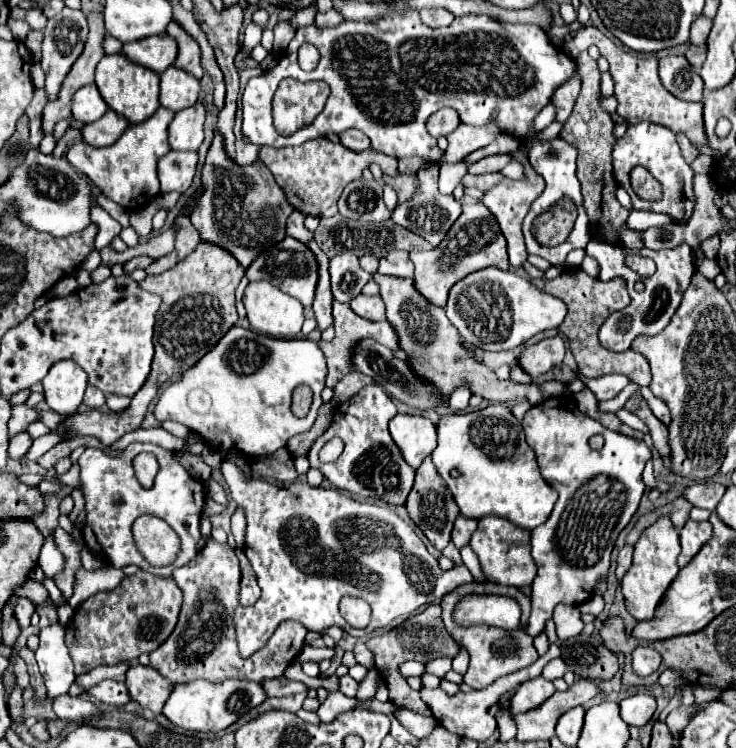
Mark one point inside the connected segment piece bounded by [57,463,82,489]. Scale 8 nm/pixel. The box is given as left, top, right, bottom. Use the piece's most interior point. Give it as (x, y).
(72, 478)

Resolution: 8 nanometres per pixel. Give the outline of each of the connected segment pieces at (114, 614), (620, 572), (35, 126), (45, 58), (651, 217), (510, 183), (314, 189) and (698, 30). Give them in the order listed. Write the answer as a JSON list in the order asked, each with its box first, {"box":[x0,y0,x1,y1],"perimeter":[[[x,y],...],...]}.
[{"box":[66,570,182,676],"perimeter":[[[138,570],[126,576],[118,588],[90,596],[66,626],[66,646],[74,662],[76,676],[100,664],[136,660],[142,652],[156,650],[174,630],[182,604],[182,592],[172,576],[156,576]]]},{"box":[616,546,634,578],"perimeter":[[[624,546],[622,550],[620,550],[620,554],[618,554],[618,568],[616,568],[616,576],[618,578],[622,578],[624,576],[624,572],[630,568],[630,564],[632,564],[632,552],[634,552],[634,546]]]},{"box":[30,116,44,148],"perimeter":[[[36,116],[32,122],[30,122],[30,142],[34,148],[40,146],[44,138],[44,130],[42,130],[42,116]]]},{"box":[42,8,88,102],"perimeter":[[[64,8],[58,16],[50,18],[46,28],[44,28],[44,42],[42,42],[42,70],[46,72],[46,96],[48,102],[54,102],[58,98],[62,80],[66,78],[66,74],[70,72],[72,64],[76,62],[76,58],[82,54],[84,44],[86,44],[86,36],[88,36],[88,24],[86,24],[86,16],[82,10],[70,10]]]},{"box":[626,210,670,230],"perimeter":[[[632,210],[630,216],[628,216],[628,222],[626,222],[630,230],[646,230],[646,228],[652,228],[652,226],[664,226],[664,224],[670,224],[668,216],[664,214],[656,214],[656,212],[648,212],[648,210]]]},{"box":[482,150,546,268],"perimeter":[[[522,150],[512,152],[510,158],[516,160],[516,162],[520,162],[520,164],[524,166],[524,178],[522,178],[522,180],[504,178],[500,184],[496,184],[494,188],[490,188],[490,190],[486,192],[486,196],[482,198],[482,202],[492,210],[492,214],[496,216],[496,220],[498,220],[498,224],[500,224],[500,228],[502,228],[502,234],[504,234],[506,240],[508,240],[508,254],[510,254],[510,258],[512,258],[510,264],[512,264],[514,268],[520,268],[520,266],[526,262],[526,256],[528,256],[528,254],[526,254],[526,246],[524,246],[524,236],[522,236],[522,220],[524,220],[524,216],[528,214],[530,204],[544,192],[546,182],[544,182],[544,178],[542,178],[540,174],[536,174],[536,170],[528,164],[528,158],[526,158],[526,154],[524,154]]]},{"box":[258,138,398,216],"perimeter":[[[316,138],[316,140],[308,140],[296,148],[260,148],[258,152],[258,160],[264,162],[264,166],[272,172],[274,180],[280,184],[280,188],[284,190],[288,202],[310,216],[334,216],[338,212],[336,202],[338,202],[338,194],[344,190],[346,184],[350,184],[352,180],[362,176],[362,170],[376,162],[378,166],[382,166],[382,172],[386,176],[398,176],[398,160],[386,154],[380,154],[372,148],[364,150],[364,152],[352,152],[348,148],[344,148],[342,144],[334,144],[328,138]]]},{"box":[690,16,712,44],"perimeter":[[[706,16],[696,18],[692,28],[690,28],[690,42],[692,44],[704,44],[710,30],[712,30],[712,18],[706,18]]]}]

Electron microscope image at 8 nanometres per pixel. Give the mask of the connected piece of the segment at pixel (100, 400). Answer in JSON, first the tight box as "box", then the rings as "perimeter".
{"box":[84,386,106,408],"perimeter":[[[88,386],[88,388],[86,388],[84,404],[86,404],[88,408],[102,408],[104,402],[106,402],[106,396],[104,396],[98,388],[94,388],[94,386]]]}

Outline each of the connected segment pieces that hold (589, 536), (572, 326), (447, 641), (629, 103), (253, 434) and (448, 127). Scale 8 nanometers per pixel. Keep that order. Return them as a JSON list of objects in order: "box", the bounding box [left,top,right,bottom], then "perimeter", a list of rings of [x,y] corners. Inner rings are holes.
[{"box":[522,396,650,638],"perimeter":[[[556,396],[552,400],[546,400],[532,410],[526,412],[522,420],[524,432],[526,432],[526,442],[528,446],[534,448],[540,472],[544,480],[558,492],[558,502],[550,514],[550,518],[532,530],[532,556],[538,564],[538,574],[532,582],[532,614],[528,620],[528,626],[524,632],[528,636],[536,638],[544,630],[544,622],[552,618],[552,610],[556,604],[568,604],[568,606],[578,606],[586,602],[594,594],[594,586],[600,578],[608,574],[610,568],[610,552],[614,548],[614,542],[620,534],[620,530],[630,522],[634,516],[638,502],[646,490],[642,482],[642,470],[644,464],[650,460],[650,448],[636,438],[628,438],[624,434],[616,434],[608,428],[604,428],[600,422],[584,416],[576,400],[572,396]],[[594,434],[604,436],[604,448],[602,450],[592,450],[588,446],[588,440]]]},{"box":[544,268,652,386],"perimeter":[[[568,268],[558,278],[546,280],[544,290],[548,294],[562,298],[568,304],[568,316],[560,324],[558,330],[560,330],[560,334],[566,334],[566,338],[570,342],[570,350],[572,350],[576,364],[578,364],[578,372],[582,376],[600,378],[600,376],[606,376],[606,374],[624,374],[640,386],[650,384],[650,380],[652,380],[650,366],[648,366],[648,360],[642,354],[636,354],[634,350],[626,350],[622,354],[616,354],[616,352],[602,348],[600,342],[598,342],[600,324],[612,312],[626,308],[626,304],[630,302],[630,296],[626,292],[626,282],[622,278],[616,278],[612,282],[602,282],[598,278],[590,278],[586,272],[582,272],[582,268]]]},{"box":[366,602,458,716],"perimeter":[[[440,602],[430,604],[422,614],[408,618],[404,624],[392,628],[390,632],[382,634],[382,636],[374,636],[366,642],[368,650],[374,654],[374,662],[376,668],[380,668],[380,676],[384,676],[384,682],[389,690],[389,698],[396,704],[404,704],[408,710],[414,710],[418,714],[430,716],[430,708],[426,702],[422,702],[420,692],[411,689],[406,678],[399,671],[400,664],[404,664],[406,660],[418,660],[418,662],[430,662],[434,658],[440,656],[450,656],[454,658],[458,654],[458,644],[454,642],[454,638],[446,632],[444,622],[442,622],[442,608]]]},{"box":[564,26,706,144],"perimeter":[[[586,26],[576,32],[576,36],[564,44],[564,52],[570,58],[576,58],[580,52],[588,50],[590,46],[598,46],[602,56],[610,62],[610,72],[614,74],[614,88],[618,108],[616,112],[624,116],[630,124],[636,122],[654,122],[670,128],[672,132],[684,132],[692,144],[706,144],[704,140],[704,122],[702,122],[702,104],[700,102],[686,102],[678,100],[662,86],[658,78],[658,58],[654,53],[636,52],[620,42],[616,45],[610,38],[606,38],[598,28]]]},{"box":[154,326,326,456],"perimeter":[[[234,326],[200,364],[164,390],[154,414],[158,420],[176,420],[200,434],[214,452],[220,444],[224,450],[238,448],[246,456],[266,456],[286,446],[294,434],[312,428],[322,404],[320,392],[326,374],[324,352],[314,340],[270,338]],[[298,384],[308,384],[314,390],[314,402],[306,418],[296,418],[290,410],[292,392]]]},{"box":[426,108,460,138],"perimeter":[[[442,108],[436,114],[432,114],[426,122],[426,130],[430,136],[440,138],[440,136],[448,136],[450,132],[454,132],[458,128],[460,120],[456,116],[456,110],[452,108]]]}]

